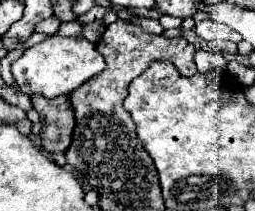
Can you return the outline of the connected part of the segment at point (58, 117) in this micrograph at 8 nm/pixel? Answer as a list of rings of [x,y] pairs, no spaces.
[[[31,95],[33,109],[39,113],[41,123],[55,123],[57,129],[61,131],[61,141],[49,141],[43,139],[43,147],[49,153],[65,153],[67,147],[71,145],[73,137],[73,127],[75,127],[75,115],[73,107],[69,103],[69,97],[59,97],[59,99],[43,99],[43,95]]]

